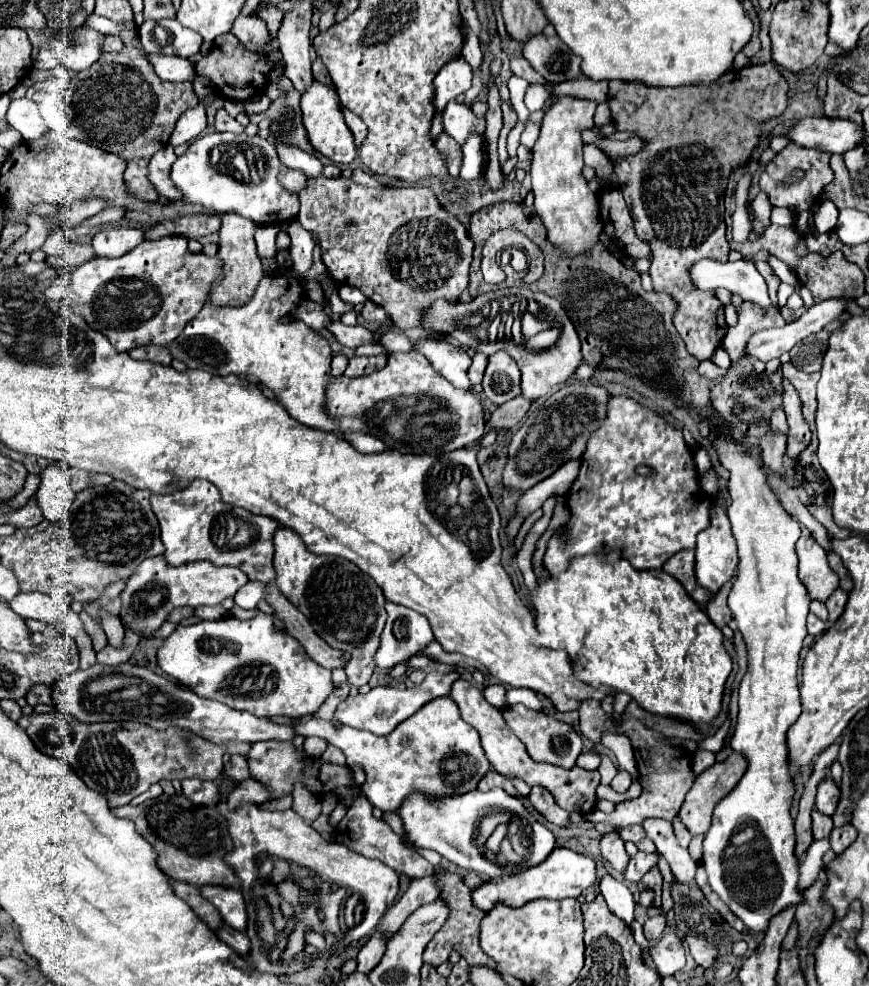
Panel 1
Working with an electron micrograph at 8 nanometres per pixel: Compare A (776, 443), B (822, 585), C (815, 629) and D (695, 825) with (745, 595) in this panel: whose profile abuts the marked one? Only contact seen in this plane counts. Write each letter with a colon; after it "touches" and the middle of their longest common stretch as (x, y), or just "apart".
A: touches (764, 463)
B: touches (797, 569)
C: touches (805, 623)
D: touches (730, 790)

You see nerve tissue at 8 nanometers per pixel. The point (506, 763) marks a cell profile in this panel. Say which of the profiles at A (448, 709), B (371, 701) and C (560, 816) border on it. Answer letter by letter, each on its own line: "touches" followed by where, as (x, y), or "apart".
A: touches (472, 727)
B: touches (451, 687)
C: touches (552, 797)

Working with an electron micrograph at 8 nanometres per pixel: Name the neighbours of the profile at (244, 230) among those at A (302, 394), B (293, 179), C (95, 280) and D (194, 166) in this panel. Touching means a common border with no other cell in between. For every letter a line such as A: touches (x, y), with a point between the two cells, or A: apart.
A: touches (239, 305)
B: apart
C: touches (221, 277)
D: touches (240, 215)

